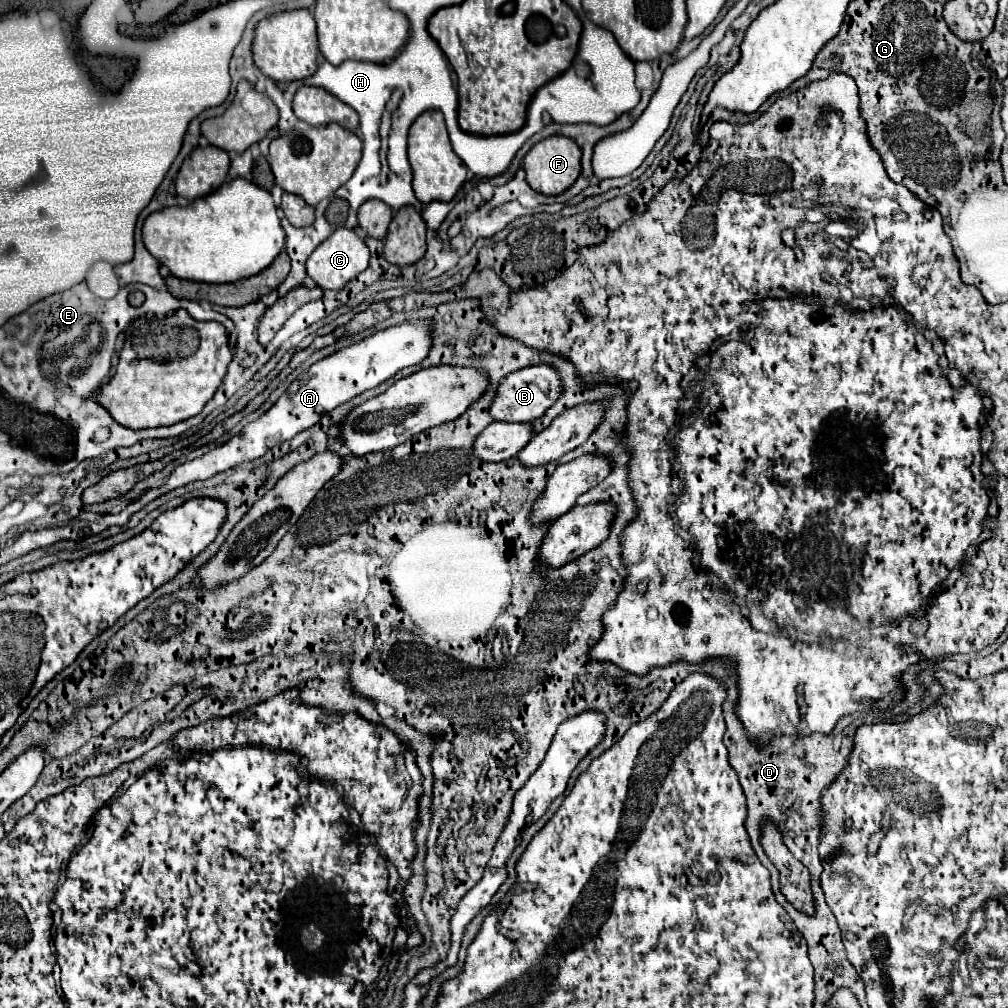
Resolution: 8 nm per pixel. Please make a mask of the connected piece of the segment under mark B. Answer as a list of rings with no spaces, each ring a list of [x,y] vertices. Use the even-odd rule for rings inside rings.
[[[548,364],[528,366],[524,370],[508,374],[500,382],[490,414],[494,420],[502,420],[502,422],[534,422],[562,396],[562,392],[564,388],[560,382],[560,374],[554,366],[548,366]]]

